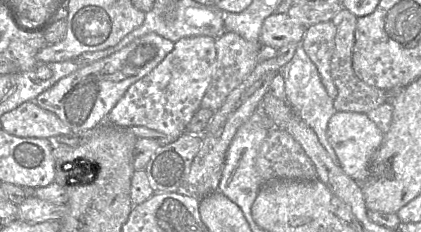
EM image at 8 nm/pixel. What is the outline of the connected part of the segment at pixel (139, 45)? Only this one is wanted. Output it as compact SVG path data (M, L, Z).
M149 33L139 37L120 51L88 64L60 79L55 85L41 93L35 99L36 104L42 109L57 115L71 129L72 134L85 133L93 130L106 121L109 113L123 97L128 88L150 73L173 50L174 44L174 42L156 33Z

